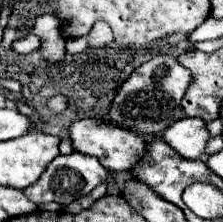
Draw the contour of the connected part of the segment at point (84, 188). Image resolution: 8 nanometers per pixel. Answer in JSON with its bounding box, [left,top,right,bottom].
[23,153,109,205]

